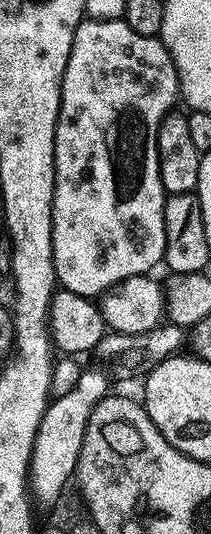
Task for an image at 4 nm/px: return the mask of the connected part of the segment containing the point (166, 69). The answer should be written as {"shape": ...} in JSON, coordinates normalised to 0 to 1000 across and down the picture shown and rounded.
{"shape":[[[403,34],[379,39],[351,64],[332,109],[313,116],[303,152],[284,163],[284,212],[265,223],[265,264],[256,266],[265,346],[246,380],[246,489],[289,541],[341,545],[360,552],[455,558],[545,532],[578,530],[597,521],[716,511],[725,507],[716,502],[773,489],[787,461],[787,431],[777,429],[787,361],[768,348],[749,303],[749,236],[791,210],[820,208],[829,195],[815,193],[844,187],[848,170],[853,155],[834,144],[834,125],[773,75],[735,67],[635,64],[635,56],[616,56],[616,49],[578,34],[564,37]]]}

